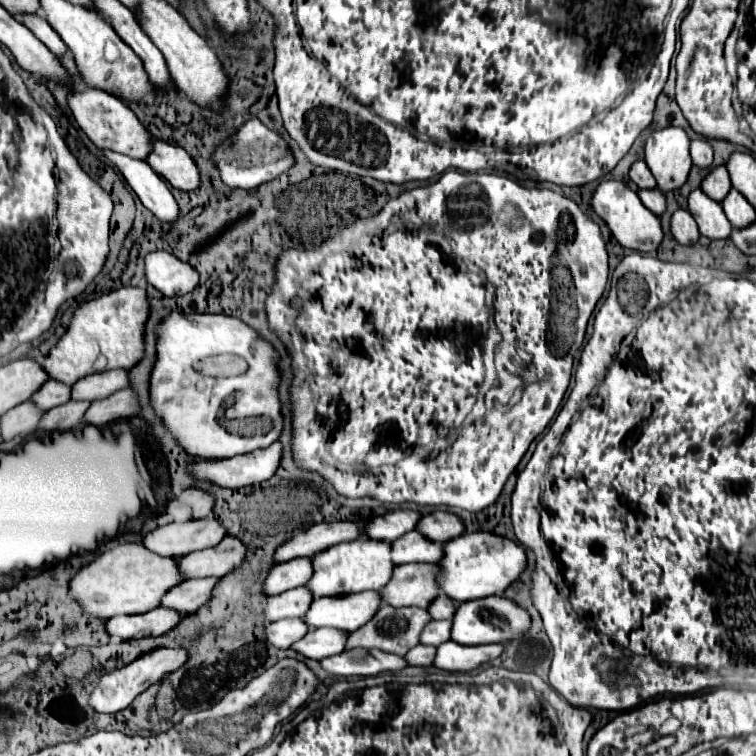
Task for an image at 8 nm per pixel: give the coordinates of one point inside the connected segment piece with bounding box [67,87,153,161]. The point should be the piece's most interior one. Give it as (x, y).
(109, 123)

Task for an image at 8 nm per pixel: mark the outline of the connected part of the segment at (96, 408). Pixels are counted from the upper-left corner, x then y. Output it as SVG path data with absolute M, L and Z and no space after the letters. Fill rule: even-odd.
M121 389L107 399L93 401L89 411L83 417L83 423L95 425L95 427L105 427L105 425L111 425L113 421L135 417L137 411L139 411L137 393L133 389Z

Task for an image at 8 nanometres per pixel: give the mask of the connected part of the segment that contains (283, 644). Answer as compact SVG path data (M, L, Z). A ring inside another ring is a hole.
M281 619L267 625L267 641L273 643L277 649L289 649L295 641L305 637L309 625L303 619Z

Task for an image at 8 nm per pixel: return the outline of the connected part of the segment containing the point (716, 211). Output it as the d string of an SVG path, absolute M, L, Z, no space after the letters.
M695 189L689 195L689 213L697 221L701 235L709 239L729 239L733 227L729 225L729 219L725 217L721 203L709 199L701 189Z

